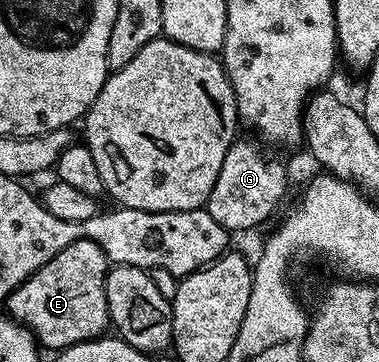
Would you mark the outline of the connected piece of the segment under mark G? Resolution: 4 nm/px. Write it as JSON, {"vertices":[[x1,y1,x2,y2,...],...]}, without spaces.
{"vertices":[[234,139,227,150,227,158,223,158,223,166,219,169,219,178,215,178,215,186,204,207,211,218,215,218,215,222,219,222,219,226,226,228,230,234,259,227,280,206,285,196,285,187,289,184,284,166,264,156,261,153,262,145,256,139,241,139]]}

